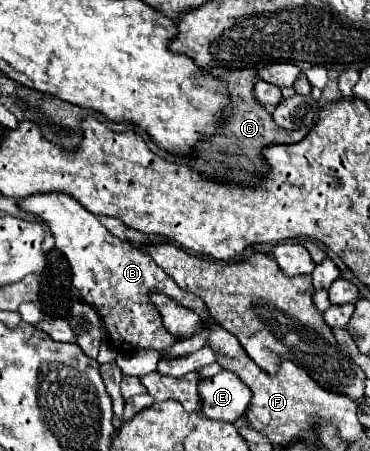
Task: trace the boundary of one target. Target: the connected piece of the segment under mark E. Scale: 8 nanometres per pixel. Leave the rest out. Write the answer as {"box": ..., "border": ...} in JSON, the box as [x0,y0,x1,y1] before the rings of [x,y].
{"box":[199,371,249,423],"border":[[[221,371],[215,377],[203,379],[199,383],[201,397],[201,413],[207,419],[235,423],[245,415],[245,407],[249,407],[249,387],[241,385],[233,373]]]}

